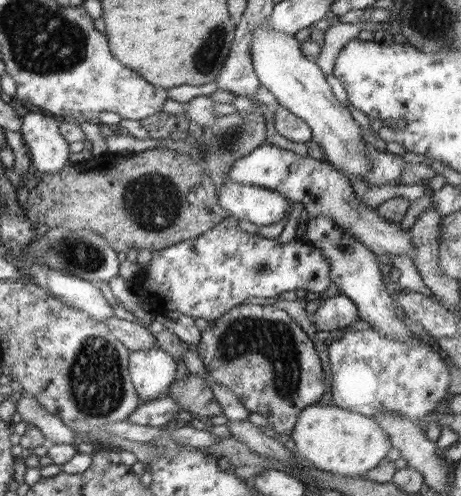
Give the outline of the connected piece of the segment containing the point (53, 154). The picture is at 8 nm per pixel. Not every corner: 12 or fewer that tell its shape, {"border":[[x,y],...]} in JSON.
{"border":[[45,112],[22,118],[20,134],[40,174],[70,163],[59,120]]}

